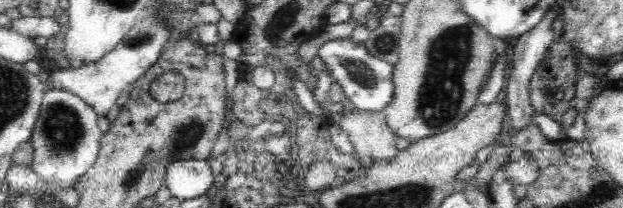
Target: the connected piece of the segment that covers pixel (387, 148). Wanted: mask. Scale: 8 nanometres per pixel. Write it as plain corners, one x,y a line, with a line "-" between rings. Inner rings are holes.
343,108
339,125
348,135
356,154
369,156
373,160
390,160
399,152
394,143
396,136
376,111
356,108
348,111

